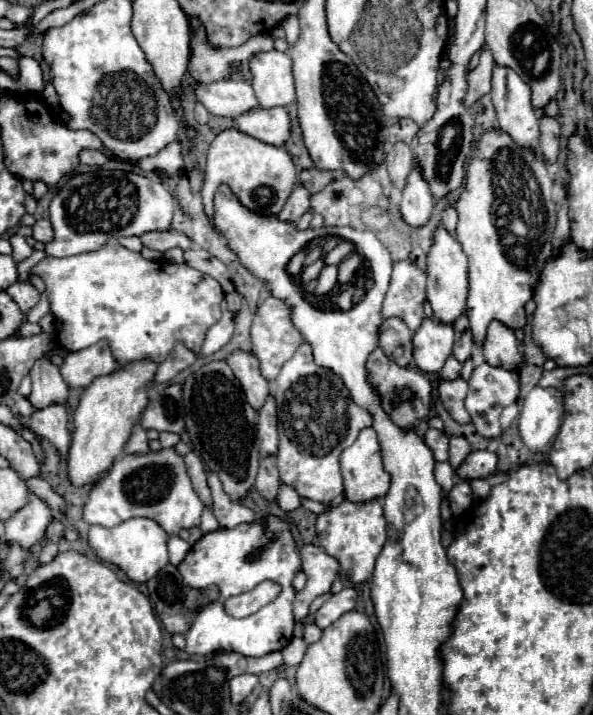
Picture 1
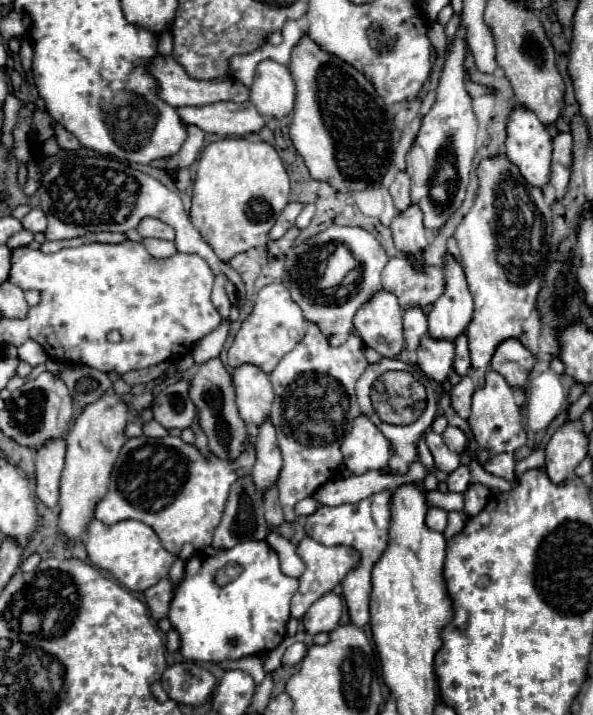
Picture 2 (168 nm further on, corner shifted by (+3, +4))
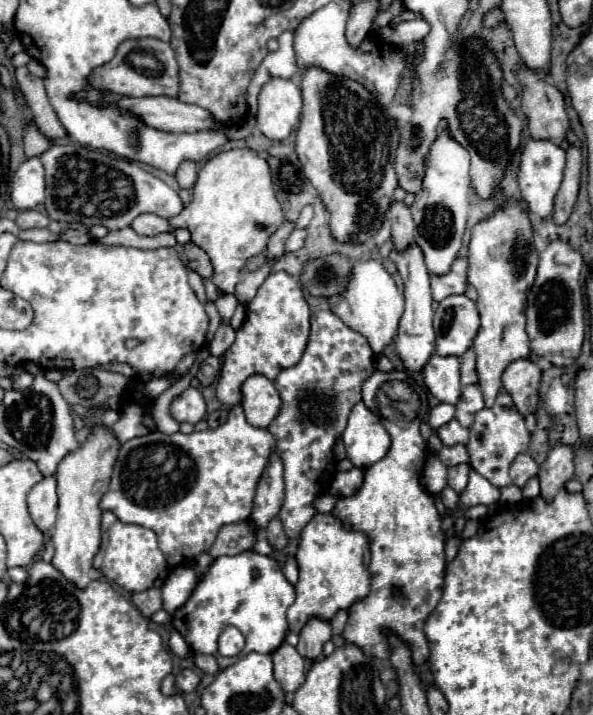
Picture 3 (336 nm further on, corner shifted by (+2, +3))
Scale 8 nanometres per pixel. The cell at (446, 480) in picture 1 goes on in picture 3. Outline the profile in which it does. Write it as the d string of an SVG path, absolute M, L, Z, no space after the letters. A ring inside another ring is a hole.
M447 487L447 489L441 493L441 501L443 501L445 509L453 511L453 509L457 509L457 505L459 505L459 495L457 495L451 487Z

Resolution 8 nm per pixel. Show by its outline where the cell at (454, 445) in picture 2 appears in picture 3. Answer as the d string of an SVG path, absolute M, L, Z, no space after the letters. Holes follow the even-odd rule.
M451 419L447 425L443 425L441 429L437 429L439 439L443 441L445 447L453 447L453 445L465 445L469 441L469 429L461 427L457 423L457 419Z

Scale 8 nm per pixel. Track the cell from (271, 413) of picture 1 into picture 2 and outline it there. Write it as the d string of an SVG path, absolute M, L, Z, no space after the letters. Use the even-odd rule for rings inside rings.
M264 420L258 426L254 448L256 448L256 462L252 468L252 480L256 488L264 492L268 486L276 484L280 468L282 468L282 456L276 444L276 430L270 420Z

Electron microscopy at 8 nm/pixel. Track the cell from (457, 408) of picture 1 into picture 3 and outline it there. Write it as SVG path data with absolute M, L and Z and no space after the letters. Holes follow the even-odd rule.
M469 385L469 387L463 387L463 393L461 393L461 399L459 403L455 405L455 419L463 425L463 427L471 427L473 419L475 419L475 413L481 411L485 405L483 405L483 395L481 395L481 389L479 385Z

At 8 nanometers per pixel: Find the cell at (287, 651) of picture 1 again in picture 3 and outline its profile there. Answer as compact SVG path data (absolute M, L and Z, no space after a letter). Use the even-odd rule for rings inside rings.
M283 643L277 651L271 653L275 665L275 679L289 693L295 693L305 681L305 659L297 655L297 649L289 643Z

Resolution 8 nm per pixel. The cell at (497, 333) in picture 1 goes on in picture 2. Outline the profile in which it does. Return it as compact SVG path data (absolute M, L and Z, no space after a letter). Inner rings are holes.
M508 338L500 342L490 360L490 368L502 374L510 386L518 386L518 388L524 388L532 366L534 366L532 352L526 350L516 338Z

